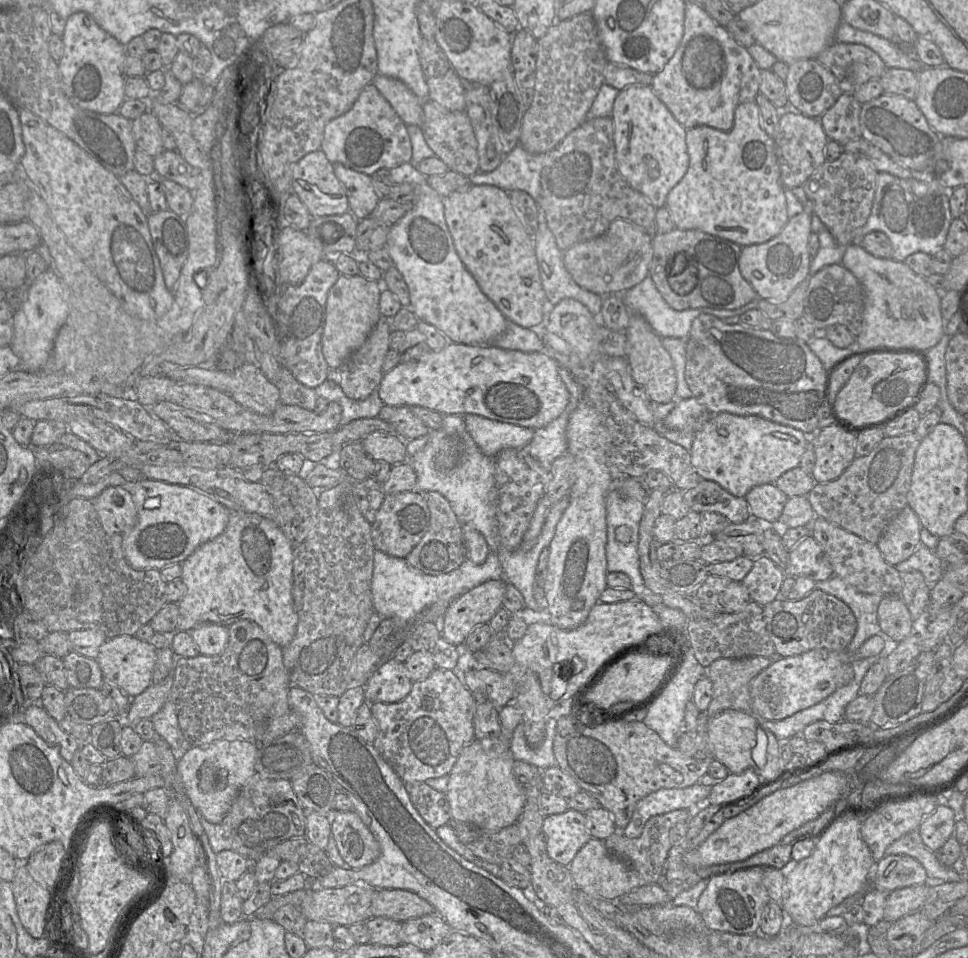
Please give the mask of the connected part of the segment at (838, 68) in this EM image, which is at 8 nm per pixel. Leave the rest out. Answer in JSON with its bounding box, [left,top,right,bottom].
[816,42,886,94]

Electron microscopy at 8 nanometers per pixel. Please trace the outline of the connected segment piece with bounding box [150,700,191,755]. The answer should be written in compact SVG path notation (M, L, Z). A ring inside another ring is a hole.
M167 700L150 720L153 723L157 737L166 741L176 754L179 755L188 747L191 747L179 728L174 705L171 701Z

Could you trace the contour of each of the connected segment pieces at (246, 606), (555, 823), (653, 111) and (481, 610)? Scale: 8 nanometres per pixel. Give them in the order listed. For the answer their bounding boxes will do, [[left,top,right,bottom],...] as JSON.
[[177,512,298,648],[542,809,592,866],[611,85,689,208],[439,578,507,646]]

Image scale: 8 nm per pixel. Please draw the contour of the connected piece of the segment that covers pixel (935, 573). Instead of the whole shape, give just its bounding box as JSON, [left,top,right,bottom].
[895,545,946,589]

